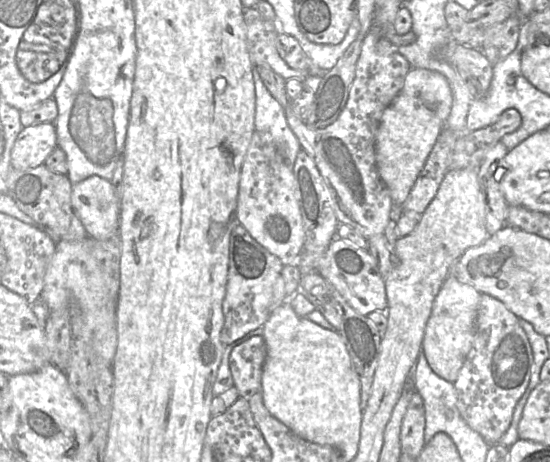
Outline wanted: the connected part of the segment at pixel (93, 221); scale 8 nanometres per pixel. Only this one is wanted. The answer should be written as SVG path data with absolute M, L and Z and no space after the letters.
M91 176L74 184L71 202L89 237L104 241L118 236L119 200L111 181Z

